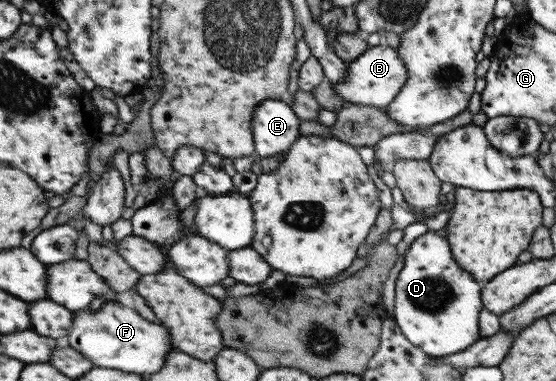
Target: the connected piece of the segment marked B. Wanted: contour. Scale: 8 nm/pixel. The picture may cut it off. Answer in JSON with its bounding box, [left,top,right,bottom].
[335,44,406,109]

